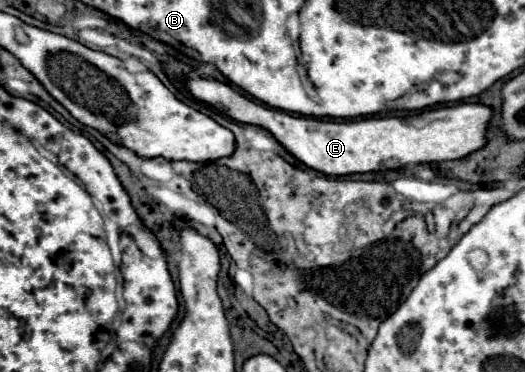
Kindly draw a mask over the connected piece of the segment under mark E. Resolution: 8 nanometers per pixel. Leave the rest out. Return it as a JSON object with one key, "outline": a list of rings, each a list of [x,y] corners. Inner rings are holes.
{"outline":[[[191,75],[189,91],[195,99],[215,107],[237,123],[259,125],[273,133],[273,137],[301,163],[325,175],[351,175],[367,171],[401,169],[413,163],[435,163],[449,159],[463,159],[487,145],[487,127],[493,109],[483,103],[459,103],[453,107],[429,109],[409,117],[367,117],[355,121],[325,121],[291,115],[263,103],[257,103],[227,83]]]}

